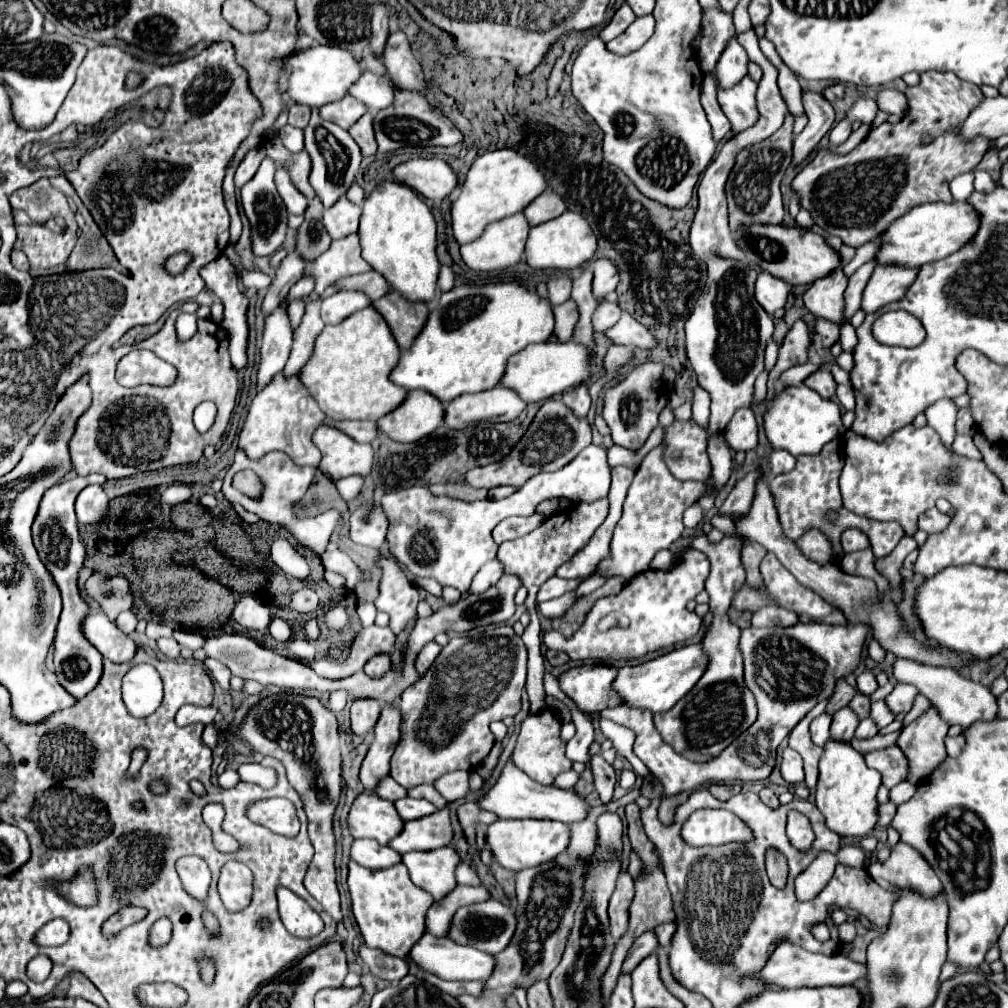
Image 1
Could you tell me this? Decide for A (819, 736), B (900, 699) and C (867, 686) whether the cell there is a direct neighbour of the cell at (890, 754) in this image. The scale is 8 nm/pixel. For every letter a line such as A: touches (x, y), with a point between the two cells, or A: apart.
A: apart
B: apart
C: apart

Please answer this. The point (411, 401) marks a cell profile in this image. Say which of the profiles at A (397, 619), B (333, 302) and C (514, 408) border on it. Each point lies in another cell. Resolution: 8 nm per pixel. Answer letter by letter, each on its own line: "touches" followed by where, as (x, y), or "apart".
A: apart
B: apart
C: touches (443, 414)

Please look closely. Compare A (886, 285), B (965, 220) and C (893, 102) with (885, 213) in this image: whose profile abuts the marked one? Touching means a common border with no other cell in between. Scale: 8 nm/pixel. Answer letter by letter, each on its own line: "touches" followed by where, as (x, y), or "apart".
A: apart
B: touches (911, 209)
C: touches (908, 104)

